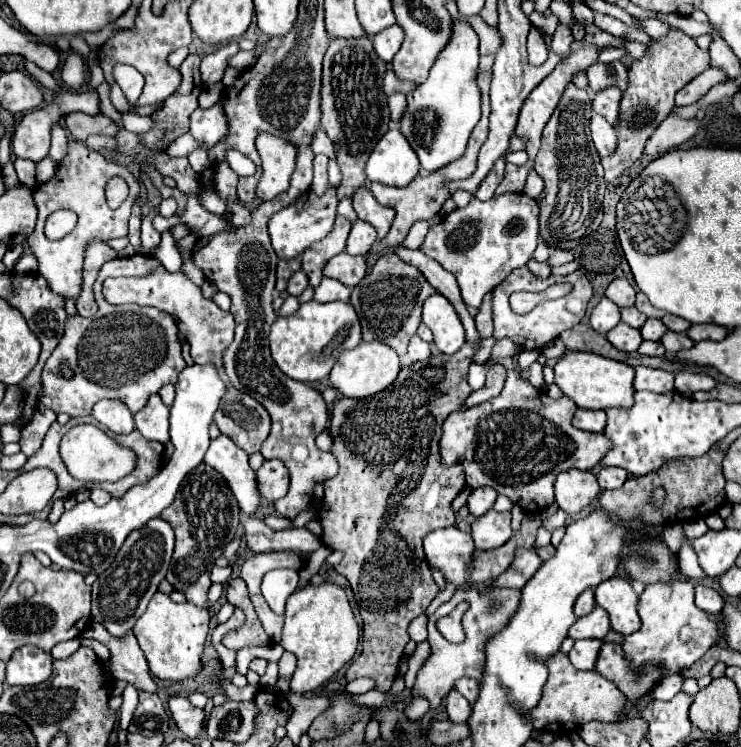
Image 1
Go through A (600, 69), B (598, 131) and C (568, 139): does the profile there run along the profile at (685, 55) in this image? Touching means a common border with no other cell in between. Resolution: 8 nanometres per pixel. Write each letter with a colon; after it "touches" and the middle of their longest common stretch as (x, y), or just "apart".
A: touches (628, 79)
B: touches (616, 144)
C: touches (603, 170)

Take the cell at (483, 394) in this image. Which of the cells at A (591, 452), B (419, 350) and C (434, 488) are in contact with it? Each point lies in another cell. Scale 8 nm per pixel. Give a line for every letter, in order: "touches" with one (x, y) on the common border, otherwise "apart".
A: touches (498, 394)
B: apart
C: touches (465, 399)

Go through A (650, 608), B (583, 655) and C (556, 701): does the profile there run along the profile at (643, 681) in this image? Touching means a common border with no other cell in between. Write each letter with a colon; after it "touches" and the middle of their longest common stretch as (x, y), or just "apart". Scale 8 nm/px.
A: touches (643, 663)
B: touches (598, 656)
C: touches (612, 683)

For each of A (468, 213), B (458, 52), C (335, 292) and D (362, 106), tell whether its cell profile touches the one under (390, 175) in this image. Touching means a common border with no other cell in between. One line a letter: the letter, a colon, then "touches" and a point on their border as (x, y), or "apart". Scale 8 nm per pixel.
A: apart
B: touches (411, 147)
C: apart
D: touches (371, 152)

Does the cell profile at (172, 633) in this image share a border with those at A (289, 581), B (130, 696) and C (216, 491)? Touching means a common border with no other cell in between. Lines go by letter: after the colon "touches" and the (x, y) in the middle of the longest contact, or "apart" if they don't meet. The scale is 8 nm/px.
A: apart
B: apart
C: touches (196, 604)

